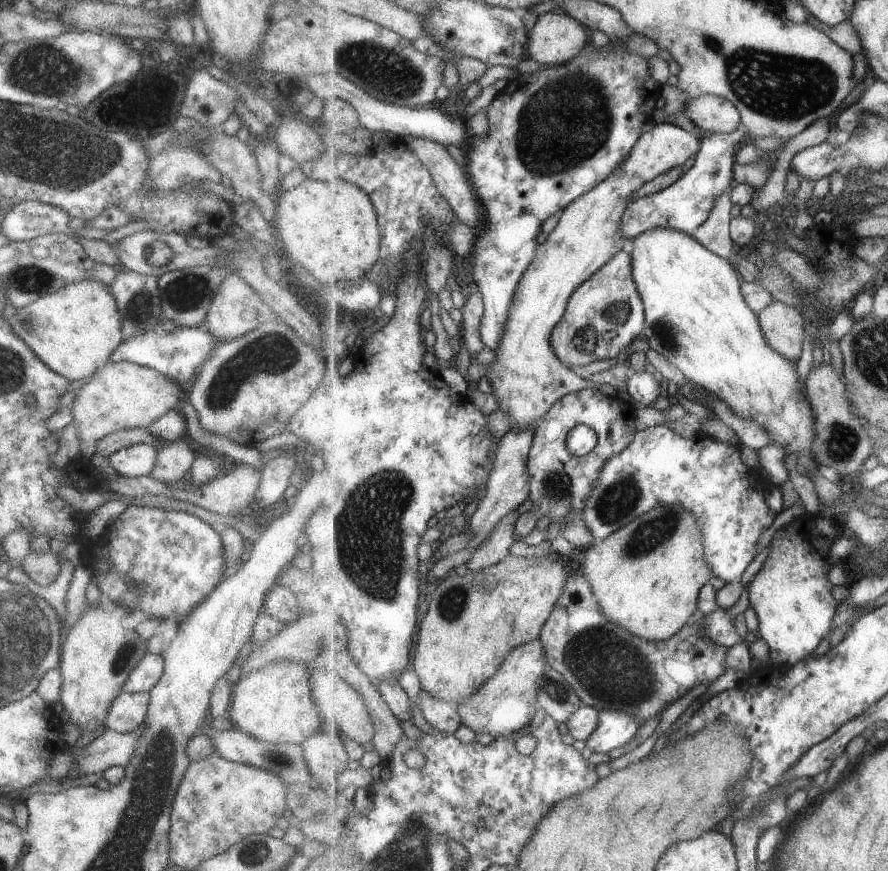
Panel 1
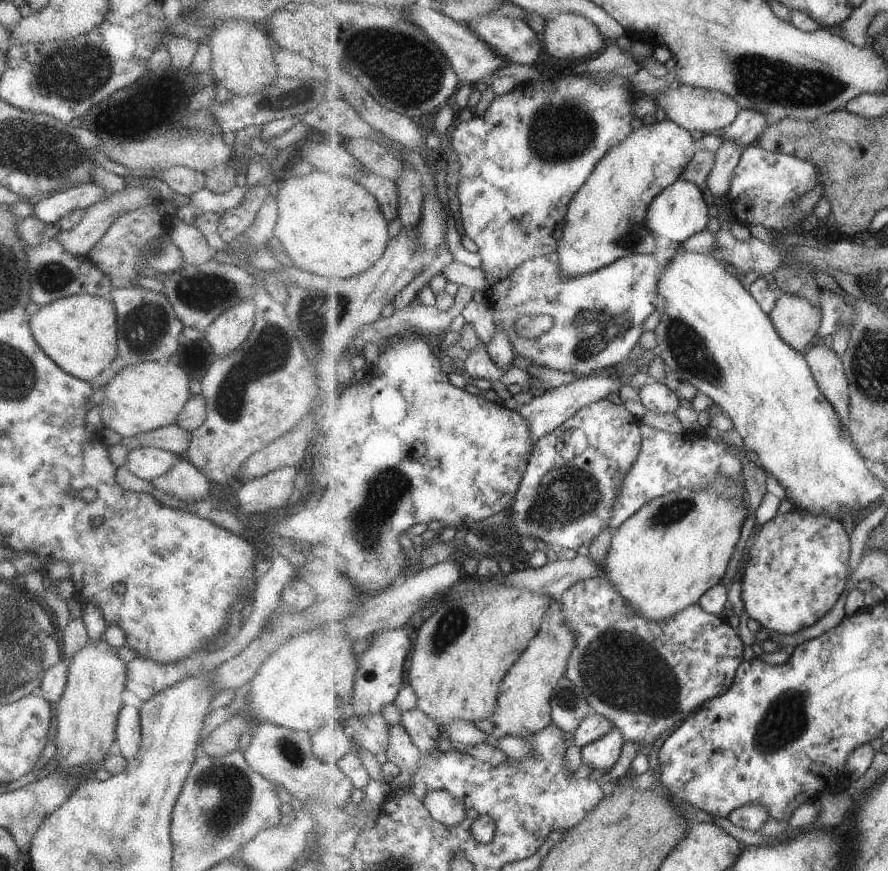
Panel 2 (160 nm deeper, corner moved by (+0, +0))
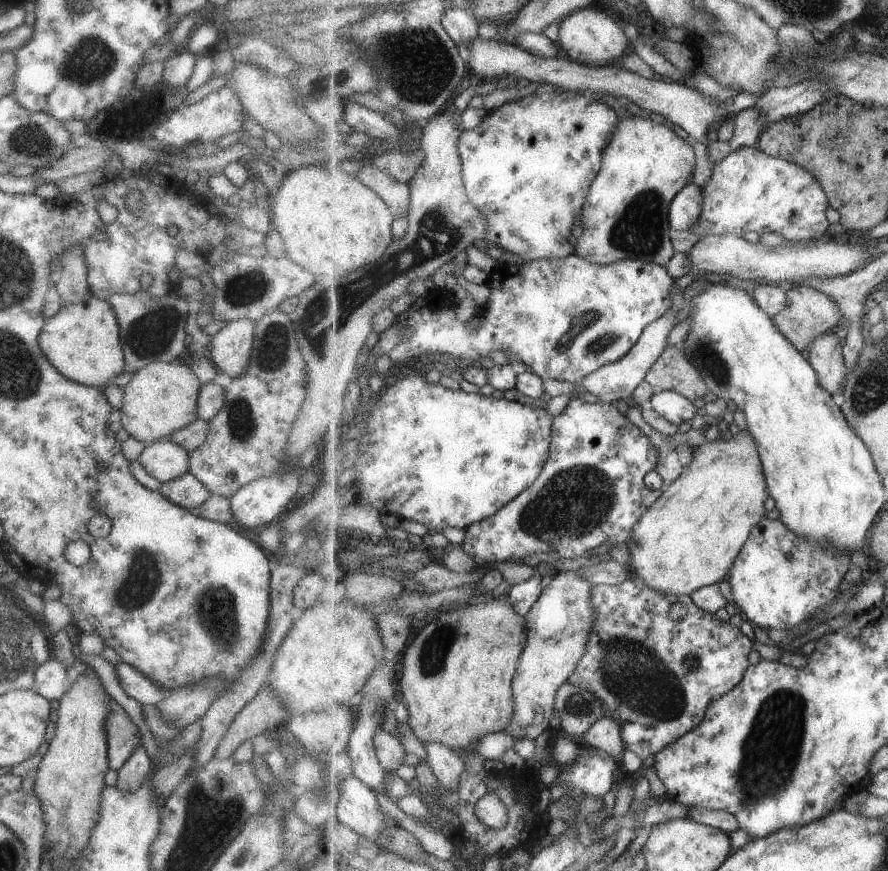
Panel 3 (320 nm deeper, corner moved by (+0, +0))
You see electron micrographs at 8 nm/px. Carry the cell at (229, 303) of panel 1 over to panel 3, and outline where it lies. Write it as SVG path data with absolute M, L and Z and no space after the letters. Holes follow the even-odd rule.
M235 319L210 336L209 360L231 379L241 376L249 364L255 325L249 319Z

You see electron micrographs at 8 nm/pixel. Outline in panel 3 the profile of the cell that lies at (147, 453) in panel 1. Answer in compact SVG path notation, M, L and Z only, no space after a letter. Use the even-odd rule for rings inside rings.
M170 440L146 444L136 460L149 476L160 483L188 472L188 452Z

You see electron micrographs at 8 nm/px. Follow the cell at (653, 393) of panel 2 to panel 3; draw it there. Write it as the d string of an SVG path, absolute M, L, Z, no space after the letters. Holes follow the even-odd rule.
M655 391L648 406L655 409L668 423L681 426L683 422L691 422L695 414L701 411L692 400L675 391Z

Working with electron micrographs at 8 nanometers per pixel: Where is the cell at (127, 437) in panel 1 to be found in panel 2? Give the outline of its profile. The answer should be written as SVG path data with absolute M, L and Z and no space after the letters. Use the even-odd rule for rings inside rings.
M175 423L139 433L132 437L122 437L121 444L129 450L137 447L157 447L183 456L190 441L190 432L184 431Z

